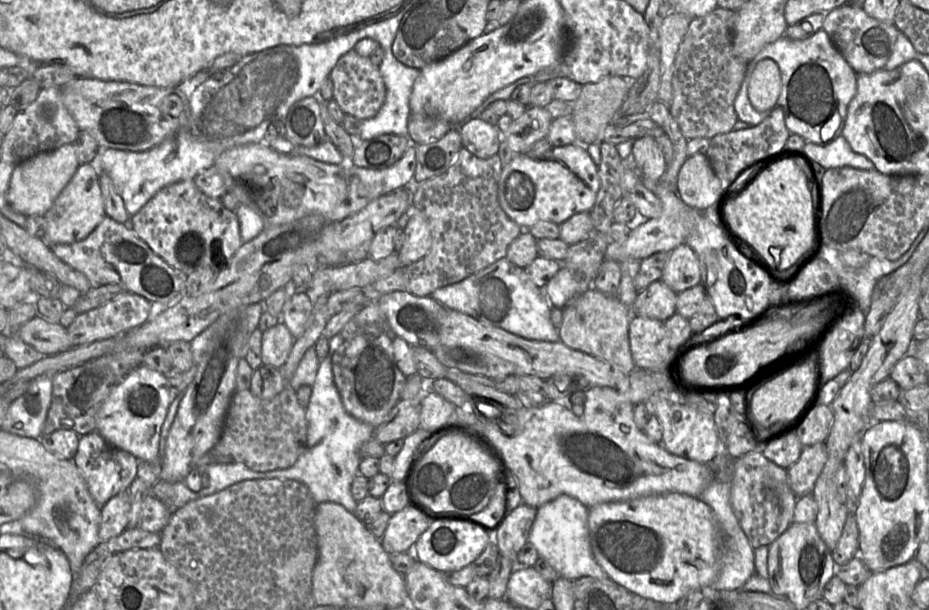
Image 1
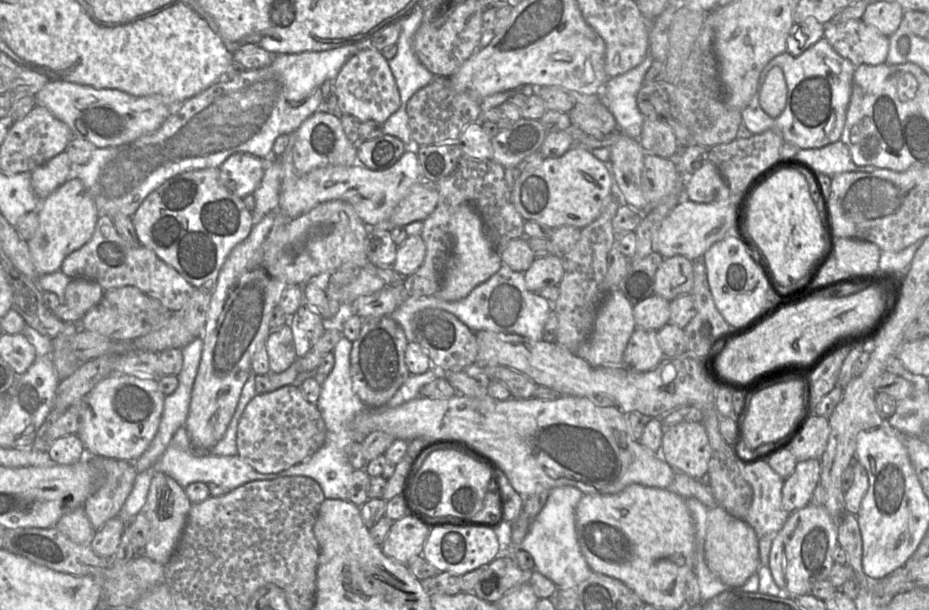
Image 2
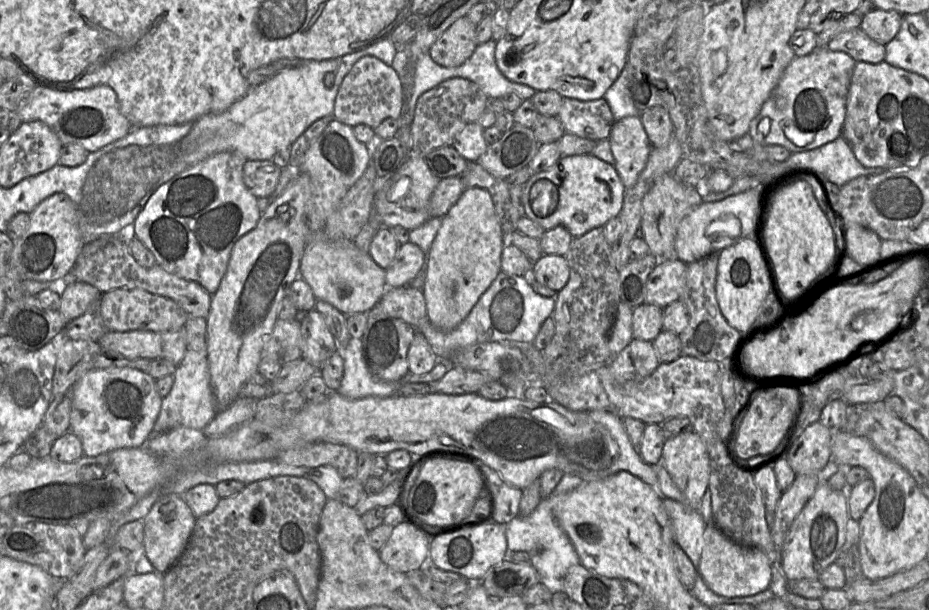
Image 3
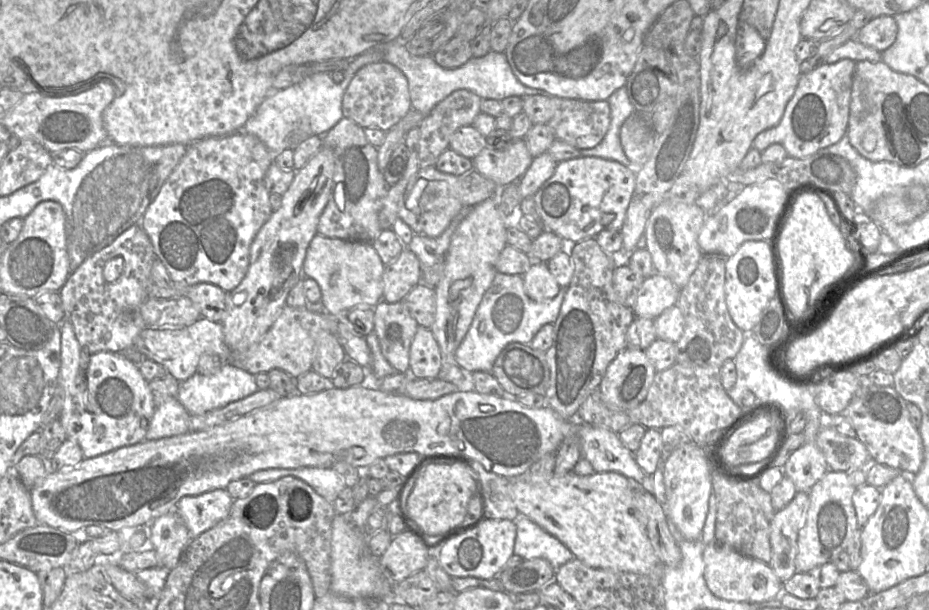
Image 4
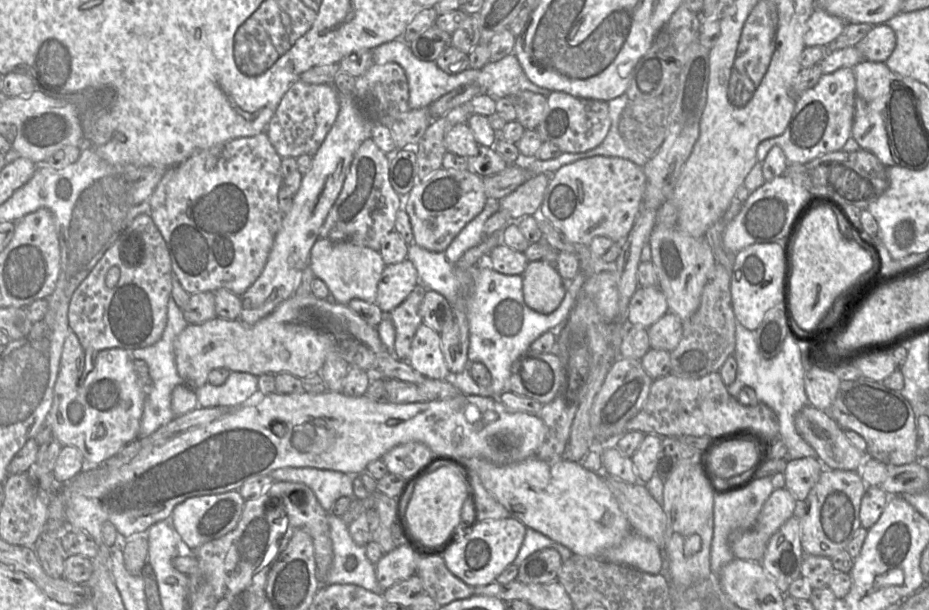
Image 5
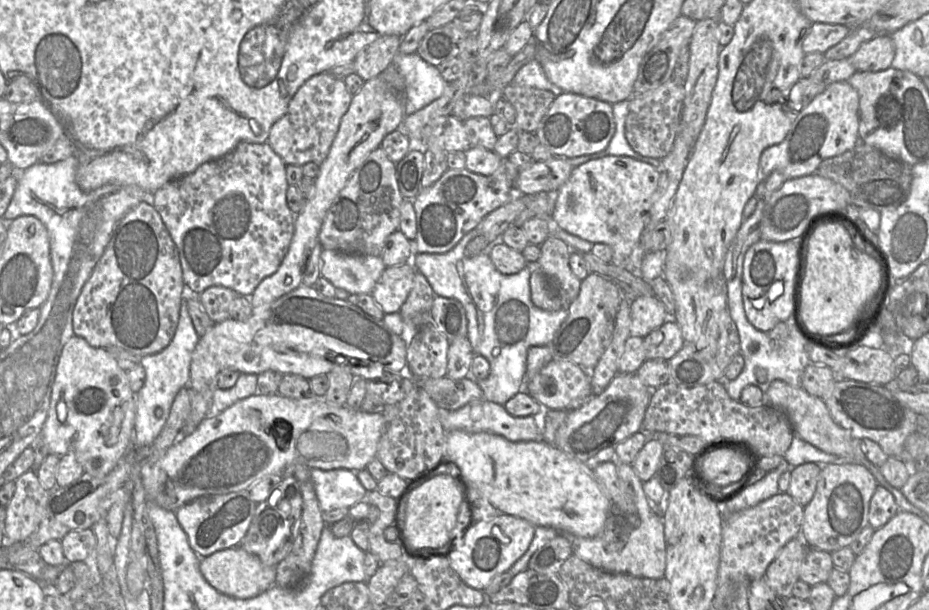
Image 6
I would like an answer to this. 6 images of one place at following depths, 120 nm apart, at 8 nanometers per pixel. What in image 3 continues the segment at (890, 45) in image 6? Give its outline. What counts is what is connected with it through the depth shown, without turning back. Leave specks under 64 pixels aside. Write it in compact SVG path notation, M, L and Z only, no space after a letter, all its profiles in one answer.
M874 8L862 17L860 28L876 42L886 45L899 32L903 15L895 10Z

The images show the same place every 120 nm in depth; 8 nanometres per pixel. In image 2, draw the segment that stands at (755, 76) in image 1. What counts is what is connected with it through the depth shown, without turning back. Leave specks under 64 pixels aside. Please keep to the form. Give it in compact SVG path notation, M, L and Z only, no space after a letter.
M773 67L765 77L759 89L759 103L772 118L779 117L784 111L787 103L787 84L780 67Z

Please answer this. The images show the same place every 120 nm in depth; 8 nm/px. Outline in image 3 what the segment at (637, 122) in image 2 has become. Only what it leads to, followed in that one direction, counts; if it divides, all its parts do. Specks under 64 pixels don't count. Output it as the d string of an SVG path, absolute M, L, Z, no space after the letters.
M627 64L603 98L609 104L616 122L628 116L641 117L642 112L636 108L631 97Z

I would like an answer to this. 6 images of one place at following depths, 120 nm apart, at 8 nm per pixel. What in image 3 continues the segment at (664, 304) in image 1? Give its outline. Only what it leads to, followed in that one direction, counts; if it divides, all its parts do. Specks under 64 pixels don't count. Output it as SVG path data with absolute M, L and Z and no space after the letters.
M643 303L633 309L633 338L653 341L663 329L663 309Z

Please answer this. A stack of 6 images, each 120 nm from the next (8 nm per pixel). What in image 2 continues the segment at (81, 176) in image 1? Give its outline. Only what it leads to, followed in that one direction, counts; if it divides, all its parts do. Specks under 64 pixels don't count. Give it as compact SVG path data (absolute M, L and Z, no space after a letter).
M76 177L42 200L37 212L39 226L27 244L37 272L47 275L60 270L64 259L92 238L99 215L91 194Z

